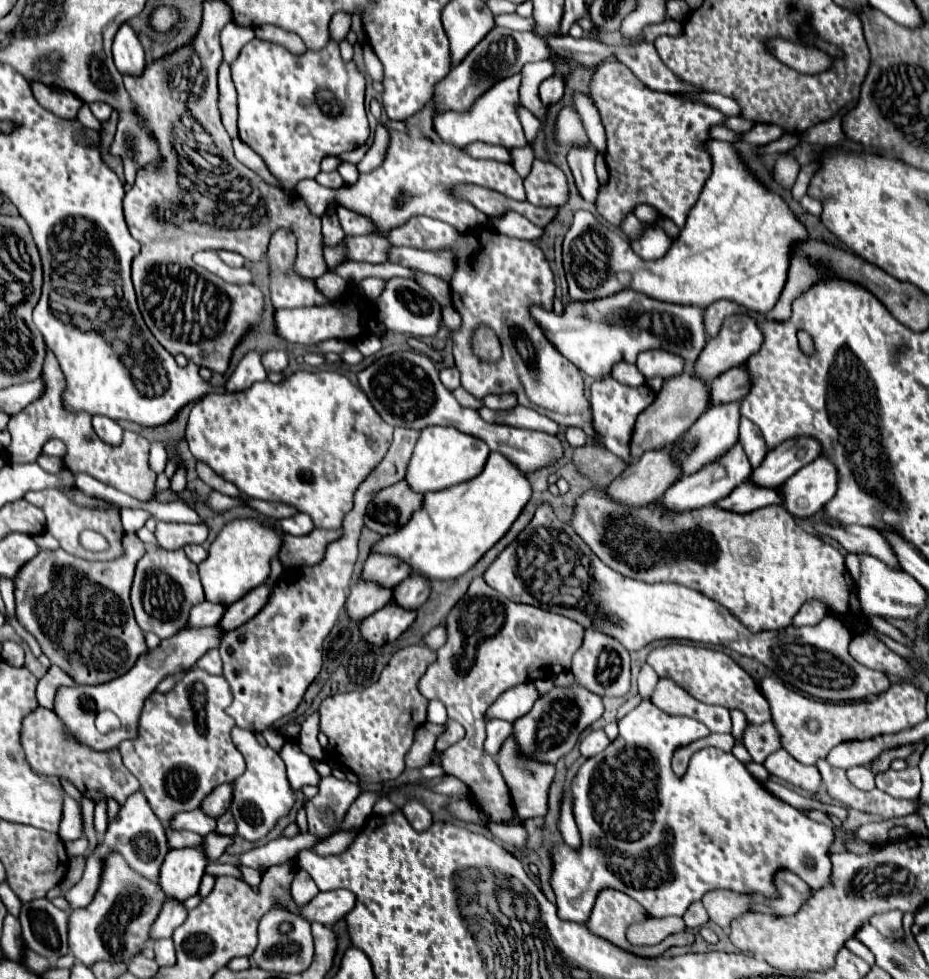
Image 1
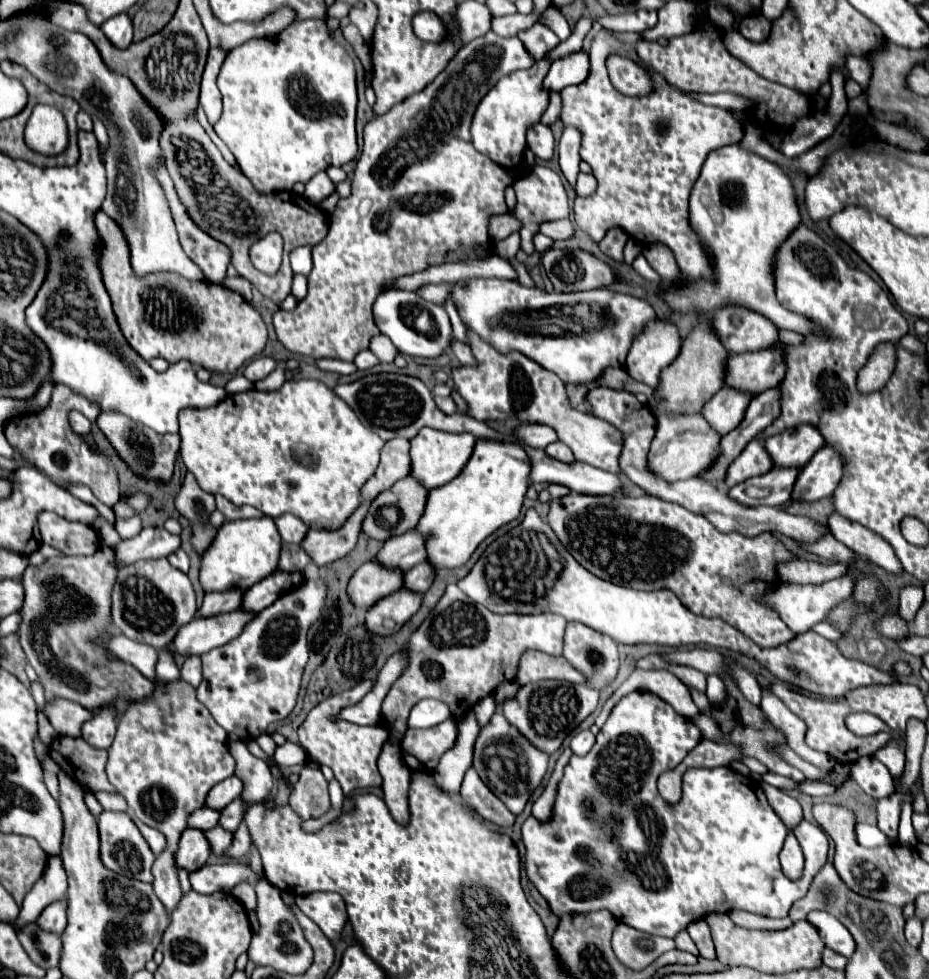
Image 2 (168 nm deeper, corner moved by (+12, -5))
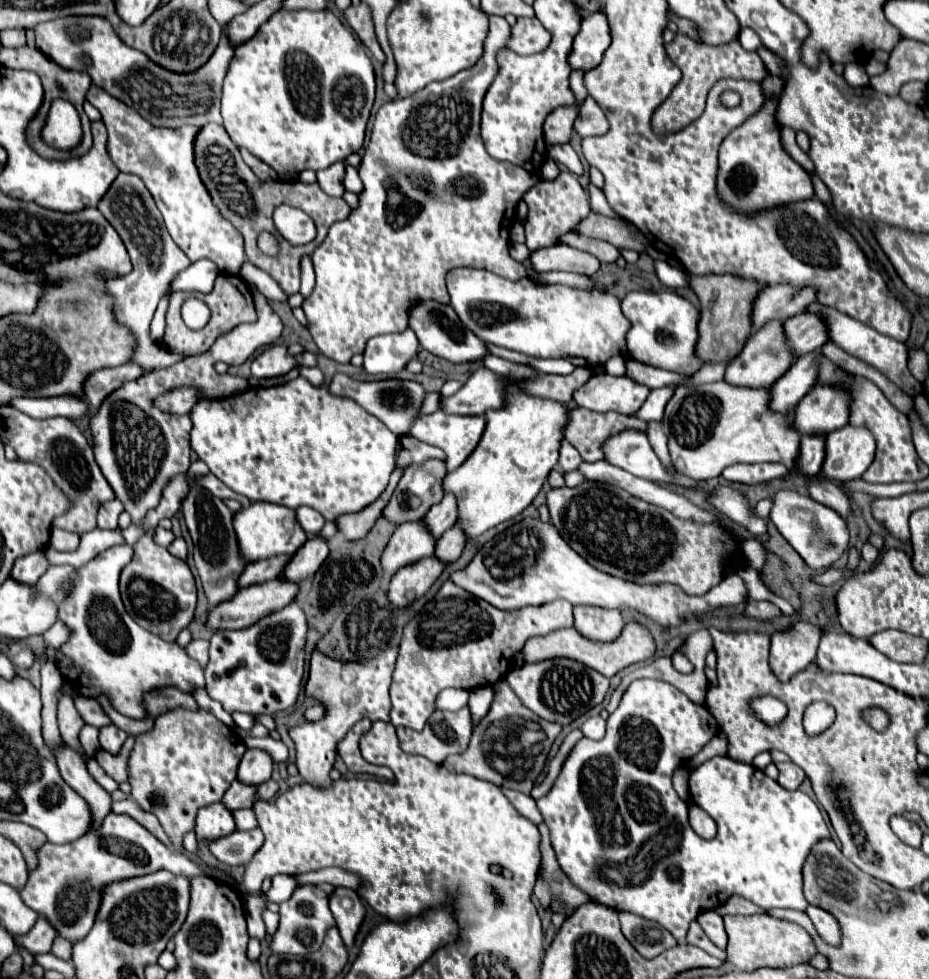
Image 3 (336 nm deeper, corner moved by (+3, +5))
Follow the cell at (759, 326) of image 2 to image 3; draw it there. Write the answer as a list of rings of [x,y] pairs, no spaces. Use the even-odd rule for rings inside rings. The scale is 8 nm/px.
[[[776,284],[766,286],[760,296],[754,302],[752,322],[754,328],[760,328],[762,324],[770,320],[788,320],[790,316],[804,312],[808,306],[816,302],[814,288],[794,288],[790,284]]]

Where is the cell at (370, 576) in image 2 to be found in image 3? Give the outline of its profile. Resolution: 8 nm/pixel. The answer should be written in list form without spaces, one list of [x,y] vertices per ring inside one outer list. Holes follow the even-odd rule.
[[[424,520],[400,524],[382,554],[382,568],[392,576],[402,566],[432,556],[434,548],[436,538],[430,534],[430,528],[426,528]]]

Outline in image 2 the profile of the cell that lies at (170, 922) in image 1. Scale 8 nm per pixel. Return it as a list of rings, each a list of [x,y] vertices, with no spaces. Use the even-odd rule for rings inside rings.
[[[179,678],[165,686],[157,686],[153,692],[153,698],[145,698],[145,702],[129,702],[125,712],[121,712],[115,742],[109,748],[107,776],[109,776],[109,782],[117,788],[117,792],[127,800],[129,812],[141,822],[145,822],[147,826],[167,836],[169,844],[165,852],[157,856],[153,864],[151,884],[157,898],[163,902],[169,914],[177,908],[177,902],[181,900],[173,854],[177,850],[181,832],[187,828],[187,816],[193,810],[201,808],[205,804],[207,792],[221,780],[229,778],[233,772],[235,772],[235,760],[227,750],[227,732],[221,726],[217,726],[209,710],[201,702],[197,702],[197,690],[189,686],[189,682],[181,682]]]

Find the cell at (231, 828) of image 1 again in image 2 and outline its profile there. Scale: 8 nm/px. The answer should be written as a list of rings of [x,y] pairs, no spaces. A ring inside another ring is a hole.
[[[235,798],[235,800],[233,800],[229,806],[225,806],[225,808],[221,810],[221,818],[219,818],[221,828],[225,828],[225,830],[233,832],[233,830],[239,826],[239,822],[241,822],[243,814],[245,814],[243,802],[241,802],[241,800],[237,802],[237,798]]]

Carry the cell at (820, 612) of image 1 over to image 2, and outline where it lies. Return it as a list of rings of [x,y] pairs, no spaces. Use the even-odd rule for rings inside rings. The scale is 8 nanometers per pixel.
[[[843,574],[841,578],[823,582],[823,584],[785,584],[779,586],[771,596],[769,596],[769,604],[779,612],[781,620],[795,632],[795,634],[803,634],[807,630],[811,630],[815,624],[823,622],[827,618],[827,614],[839,606],[843,600],[847,600],[853,592],[853,574]]]

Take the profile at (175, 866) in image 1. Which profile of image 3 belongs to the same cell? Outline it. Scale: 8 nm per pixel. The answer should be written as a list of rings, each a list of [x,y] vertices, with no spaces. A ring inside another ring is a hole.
[[[222,802],[208,804],[206,808],[198,810],[198,816],[196,816],[198,840],[216,840],[232,834],[234,830],[236,830],[234,816],[226,806],[222,806]]]

